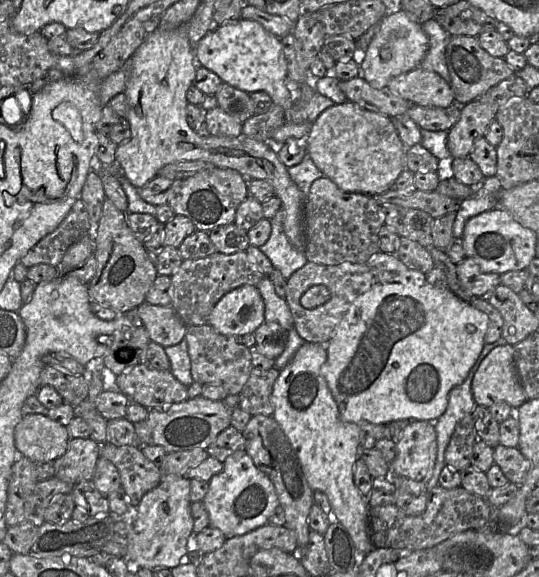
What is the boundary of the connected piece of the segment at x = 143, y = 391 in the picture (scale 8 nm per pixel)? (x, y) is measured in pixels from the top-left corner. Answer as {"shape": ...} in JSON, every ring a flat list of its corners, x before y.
{"shape":[[142,364,118,375,116,386,130,402,149,410,166,408,189,399,188,386,178,381,170,370,157,370]]}

